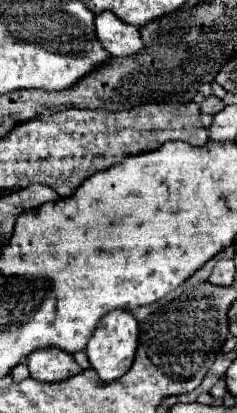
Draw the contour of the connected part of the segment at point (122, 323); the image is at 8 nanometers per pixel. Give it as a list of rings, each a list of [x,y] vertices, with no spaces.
[[[123,309],[111,311],[101,319],[99,327],[93,331],[93,337],[89,339],[89,343],[85,347],[89,363],[97,371],[101,381],[107,381],[107,383],[115,381],[131,369],[135,349],[137,349],[137,341],[139,341],[139,325],[129,311],[123,311]]]

